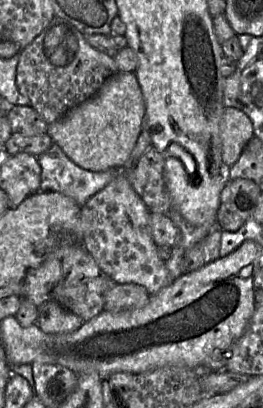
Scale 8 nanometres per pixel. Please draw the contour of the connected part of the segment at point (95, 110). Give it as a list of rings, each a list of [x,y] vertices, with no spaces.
[[[134,73],[111,75],[89,99],[66,112],[59,120],[47,124],[47,133],[64,153],[79,167],[89,171],[124,169],[145,123],[144,98]]]

